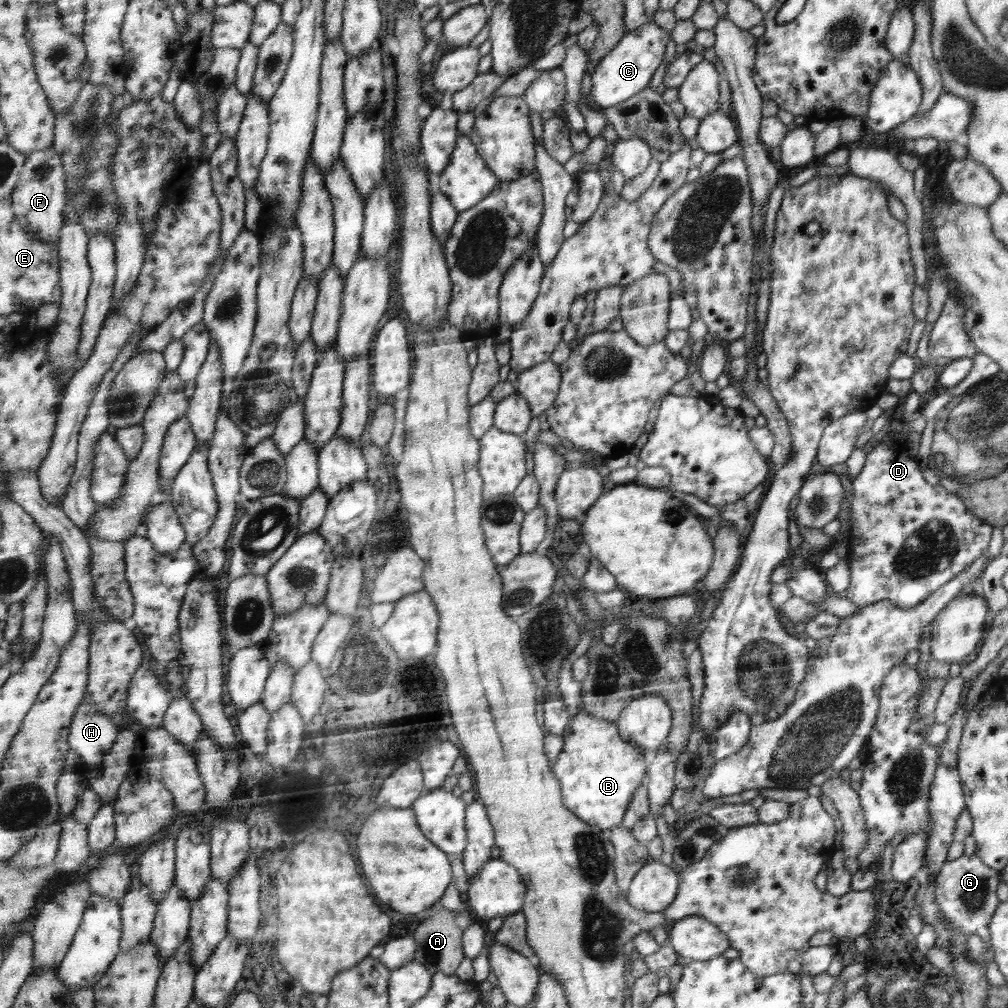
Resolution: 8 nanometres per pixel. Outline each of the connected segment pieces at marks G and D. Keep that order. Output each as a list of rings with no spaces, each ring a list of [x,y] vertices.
[[[975,853],[946,861],[935,878],[935,900],[951,933],[965,935],[986,932],[1000,900],[997,889],[1001,880],[996,869],[986,866]]]
[[[892,434],[866,455],[862,470],[853,480],[851,526],[849,528],[850,582],[845,600],[858,606],[890,601],[900,608],[912,608],[924,602],[938,588],[956,578],[989,548],[993,526],[972,514],[954,493],[924,478],[920,458],[912,454],[911,441],[896,441]]]

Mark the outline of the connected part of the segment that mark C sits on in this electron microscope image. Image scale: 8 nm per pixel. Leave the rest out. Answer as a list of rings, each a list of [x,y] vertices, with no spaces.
[[[654,21],[628,32],[619,41],[619,44],[603,58],[602,62],[598,64],[599,68],[590,76],[592,100],[598,106],[611,107],[622,104],[630,97],[634,97],[635,94],[646,89],[654,70],[660,66],[666,44],[668,44],[668,32],[662,30]]]

